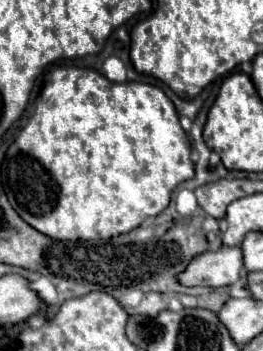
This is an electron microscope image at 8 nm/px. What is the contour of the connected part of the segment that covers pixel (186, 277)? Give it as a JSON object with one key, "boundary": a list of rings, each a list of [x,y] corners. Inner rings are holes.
{"boundary":[[[221,247],[219,251],[205,251],[195,255],[189,265],[177,275],[177,281],[185,287],[207,285],[227,287],[241,279],[241,251],[237,247]]]}

